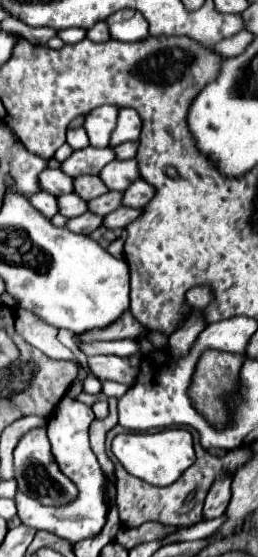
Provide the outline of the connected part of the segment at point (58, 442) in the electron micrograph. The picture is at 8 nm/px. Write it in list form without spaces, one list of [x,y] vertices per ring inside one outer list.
[[[63,397],[63,401],[57,405],[55,413],[49,419],[47,435],[51,441],[51,451],[55,455],[55,461],[59,469],[79,485],[79,501],[73,501],[71,505],[55,509],[55,519],[45,519],[45,521],[35,521],[35,513],[17,513],[21,523],[27,527],[35,529],[47,529],[49,533],[55,533],[57,537],[63,537],[67,541],[81,541],[87,537],[95,537],[107,521],[109,513],[109,503],[107,503],[107,477],[101,471],[101,465],[89,445],[89,427],[93,423],[95,415],[89,405],[73,399],[73,397]]]

